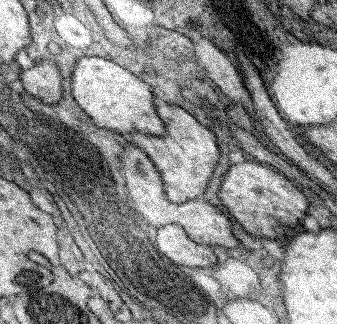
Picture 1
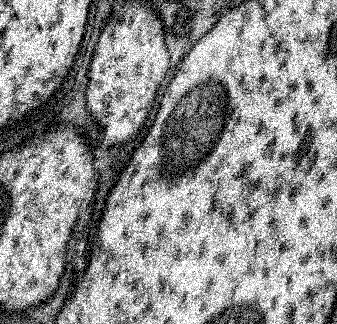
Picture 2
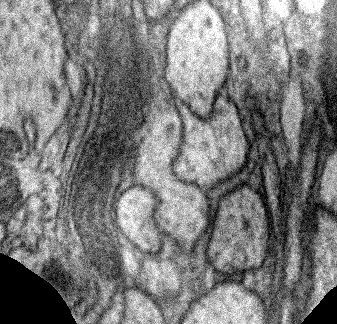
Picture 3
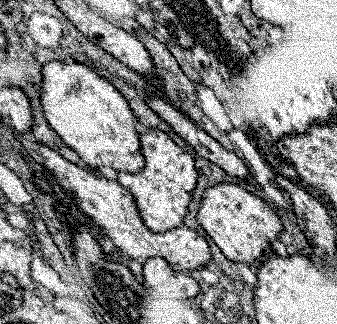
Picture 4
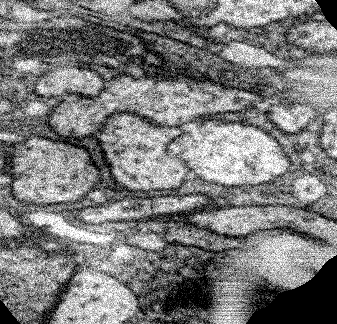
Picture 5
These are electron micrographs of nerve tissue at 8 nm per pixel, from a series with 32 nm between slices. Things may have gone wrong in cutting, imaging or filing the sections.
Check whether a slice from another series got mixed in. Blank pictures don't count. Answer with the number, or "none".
2

